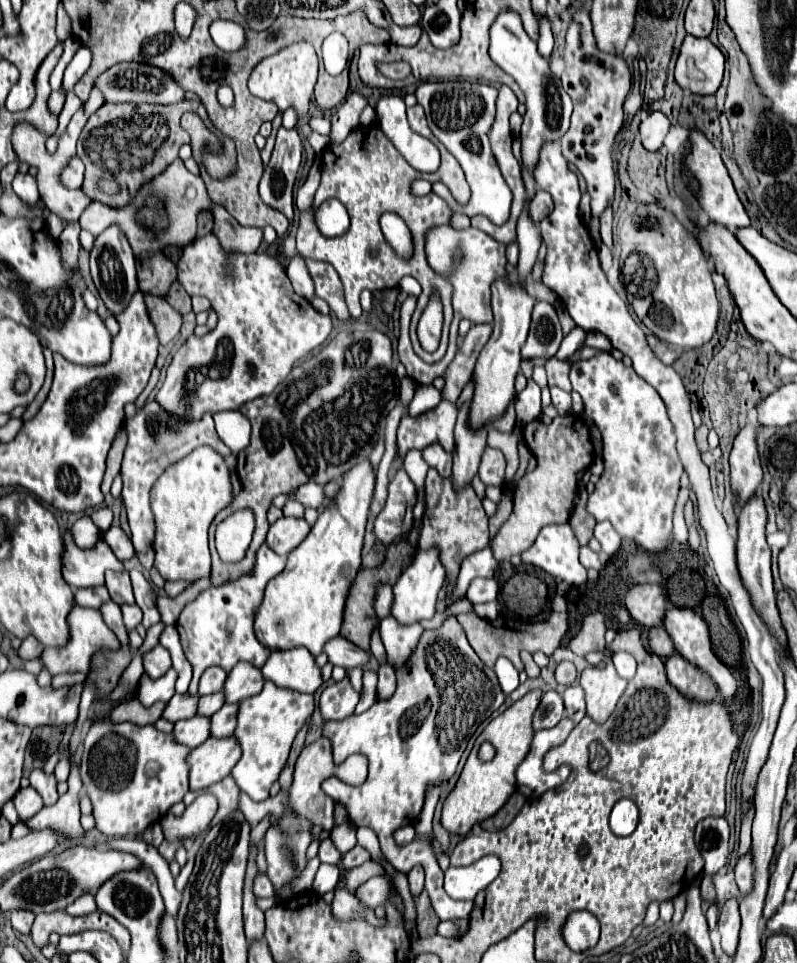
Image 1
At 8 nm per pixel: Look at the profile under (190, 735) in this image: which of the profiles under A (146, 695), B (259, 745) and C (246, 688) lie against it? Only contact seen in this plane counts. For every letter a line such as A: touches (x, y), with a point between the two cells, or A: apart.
A: apart
B: apart
C: apart

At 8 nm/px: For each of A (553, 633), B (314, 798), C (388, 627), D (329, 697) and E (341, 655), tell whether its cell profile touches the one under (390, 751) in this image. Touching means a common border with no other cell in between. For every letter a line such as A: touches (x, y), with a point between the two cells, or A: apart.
A: touches (471, 645)
B: touches (323, 789)
C: touches (413, 653)
D: touches (340, 721)
E: apart

